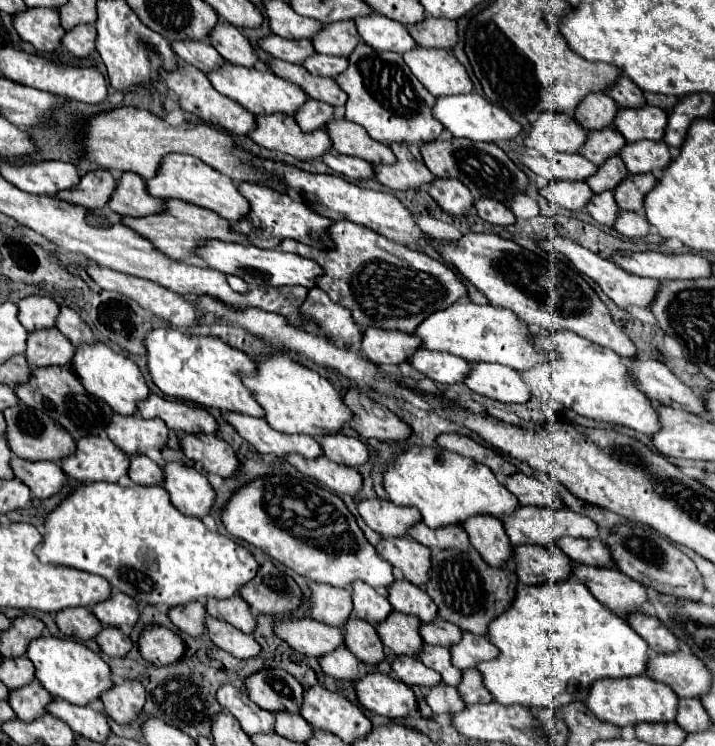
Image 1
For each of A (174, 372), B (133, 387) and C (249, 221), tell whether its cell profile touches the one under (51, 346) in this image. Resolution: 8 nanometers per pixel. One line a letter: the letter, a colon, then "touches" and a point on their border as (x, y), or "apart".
A: apart
B: touches (73, 357)
C: apart

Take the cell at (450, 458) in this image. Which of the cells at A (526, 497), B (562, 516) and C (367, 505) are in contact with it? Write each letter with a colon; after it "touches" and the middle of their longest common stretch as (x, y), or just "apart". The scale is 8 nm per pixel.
A: touches (512, 493)
B: touches (511, 513)
C: touches (406, 506)

